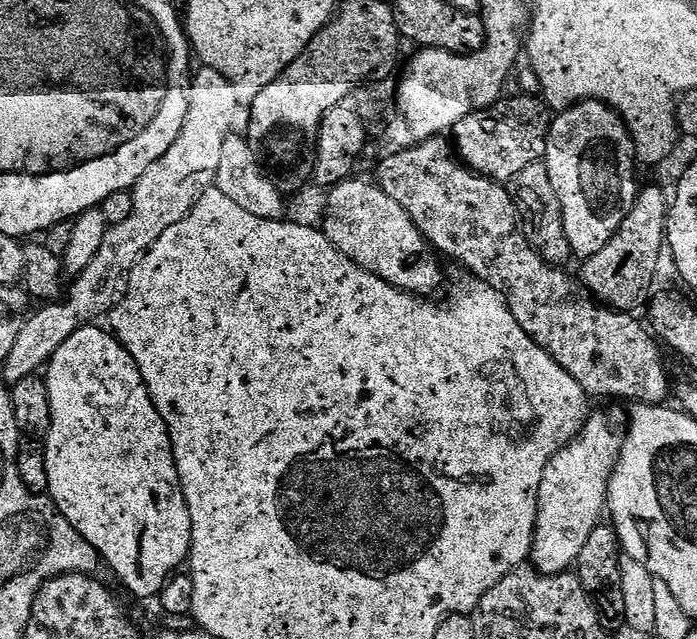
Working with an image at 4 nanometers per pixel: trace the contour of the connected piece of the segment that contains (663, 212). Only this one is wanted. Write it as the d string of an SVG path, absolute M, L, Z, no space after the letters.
M648 188L639 193L634 202L634 206L630 210L630 214L626 214L626 218L622 222L622 226L614 234L614 238L610 238L610 242L606 242L606 246L602 246L602 250L598 250L598 254L587 257L583 261L584 264L578 273L578 279L593 297L599 303L615 308L618 312L631 313L632 308L636 308L639 304L647 305L650 297L653 295L652 287L656 284L656 271L660 268L660 255L666 252L666 229L668 227L668 210L670 207L669 197L664 197L664 192L660 188Z

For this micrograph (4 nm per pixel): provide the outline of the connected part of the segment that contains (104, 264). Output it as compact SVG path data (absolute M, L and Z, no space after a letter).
M201 67L199 71L197 76L195 73L191 77L186 122L182 126L174 146L170 146L170 150L166 150L166 154L162 154L162 158L158 158L158 162L154 162L148 167L146 174L142 174L136 187L131 189L132 209L130 210L130 218L126 218L126 222L118 222L107 229L93 261L75 277L71 290L69 287L62 301L50 302L39 307L42 309L22 322L17 344L14 345L9 357L2 362L2 368L4 368L2 378L6 384L14 385L23 378L39 373L52 359L58 347L62 346L62 343L66 342L66 339L70 338L70 335L74 334L77 329L97 321L94 319L102 315L104 317L109 315L128 292L128 277L136 269L145 252L151 248L154 241L162 238L162 234L166 234L166 230L170 230L170 226L182 222L182 218L186 218L190 214L190 210L196 205L200 195L215 185L218 162L222 160L222 146L230 138L231 132L228 131L231 130L232 119L236 116L238 97L234 86L225 76L218 74L218 70Z

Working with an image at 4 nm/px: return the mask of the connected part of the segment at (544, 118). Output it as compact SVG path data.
M523 94L515 95L501 98L491 108L483 108L462 118L462 122L458 122L454 129L455 155L473 172L477 172L480 176L488 176L491 180L510 181L514 178L514 174L526 170L526 166L541 163L548 145L548 131L554 119L553 113L543 99Z

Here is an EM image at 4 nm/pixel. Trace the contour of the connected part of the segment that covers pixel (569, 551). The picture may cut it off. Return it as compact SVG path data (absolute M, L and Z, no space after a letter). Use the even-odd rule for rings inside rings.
M612 408L609 412L593 411L589 415L584 429L571 440L566 447L555 452L552 460L542 474L542 482L538 490L538 514L536 529L532 539L531 567L542 574L553 576L559 572L569 571L575 565L578 554L582 554L582 546L590 539L590 534L601 523L600 515L605 515L608 502L608 482L616 470L616 461L620 458L620 448L626 435L626 412L620 408Z

